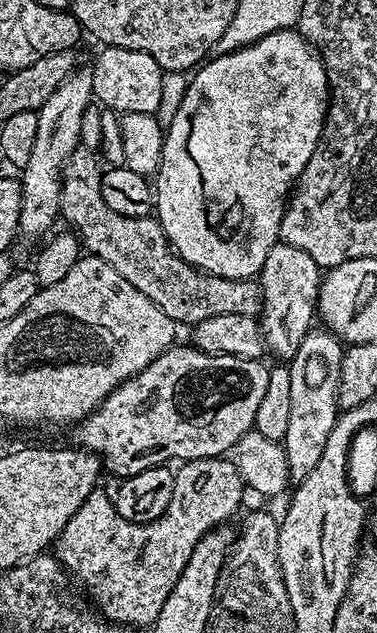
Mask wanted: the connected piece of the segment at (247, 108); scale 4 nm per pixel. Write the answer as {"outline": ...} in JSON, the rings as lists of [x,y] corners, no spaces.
{"outline":[[[298,30],[274,32],[261,38],[256,44],[238,48],[224,56],[216,55],[208,59],[202,66],[194,69],[188,79],[185,96],[181,107],[171,124],[166,125],[163,138],[163,160],[159,164],[157,179],[154,181],[155,212],[159,225],[165,230],[171,247],[178,252],[179,257],[210,275],[229,278],[230,280],[250,280],[258,277],[259,271],[265,266],[265,258],[269,258],[269,250],[280,243],[279,231],[281,218],[287,208],[288,199],[299,181],[299,175],[305,170],[309,158],[319,145],[323,133],[323,123],[327,120],[327,105],[329,103],[329,85],[327,71],[323,60],[314,47]]]}

